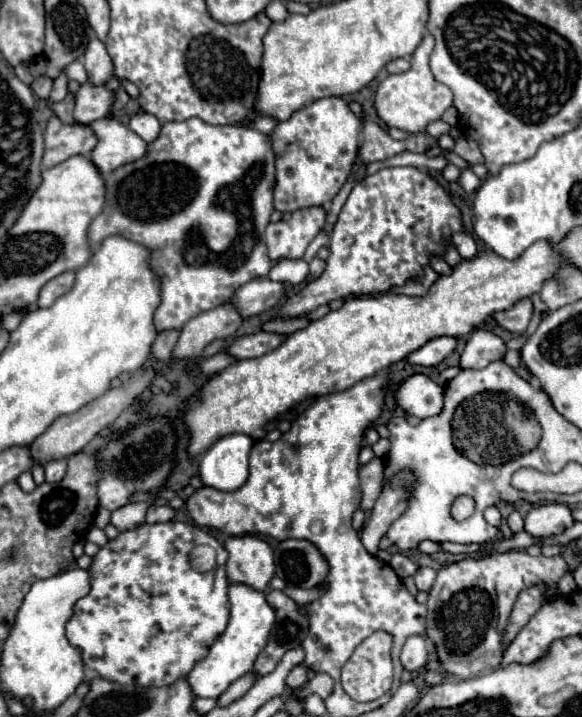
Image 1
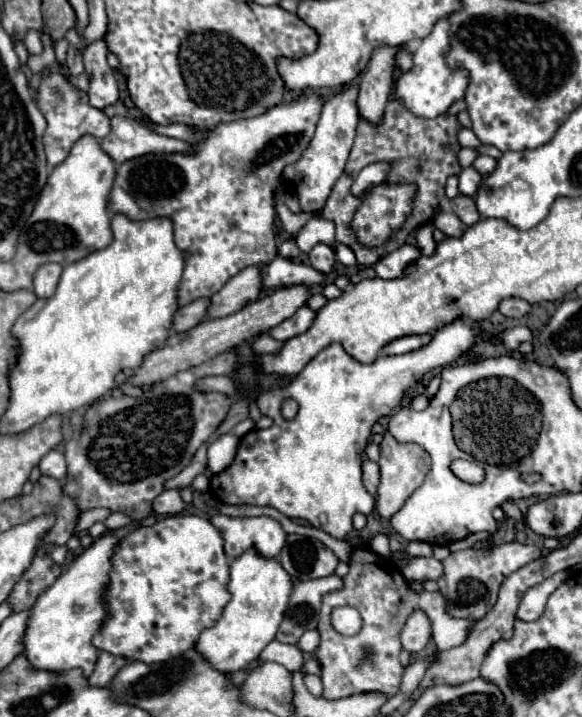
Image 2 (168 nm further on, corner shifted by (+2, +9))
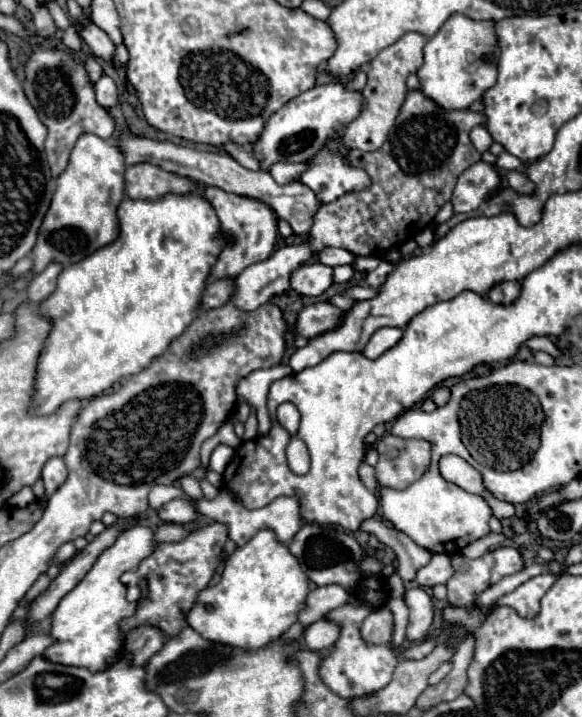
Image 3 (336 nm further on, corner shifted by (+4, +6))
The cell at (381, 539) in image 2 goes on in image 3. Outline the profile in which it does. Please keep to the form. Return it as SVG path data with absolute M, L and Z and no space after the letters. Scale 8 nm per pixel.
M377 518L365 520L363 526L361 526L361 530L377 536L379 542L383 542L385 546L389 546L395 552L399 564L407 564L407 580L405 582L415 580L417 570L423 568L423 566L427 566L429 560L431 560L431 556L433 556L429 550L417 546L407 534L401 534L399 530L387 526L385 522L381 522Z

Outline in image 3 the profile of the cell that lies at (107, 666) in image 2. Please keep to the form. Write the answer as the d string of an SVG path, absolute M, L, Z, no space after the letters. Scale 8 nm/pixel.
M141 624L125 634L125 652L133 656L137 666L145 664L151 656L155 656L165 644L165 634L157 626Z

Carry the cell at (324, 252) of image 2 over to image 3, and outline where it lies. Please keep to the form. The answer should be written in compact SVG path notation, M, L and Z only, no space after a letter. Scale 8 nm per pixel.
M325 248L319 252L319 262L325 266L331 266L331 268L343 266L343 264L351 266L355 262L355 258L357 256L345 248Z

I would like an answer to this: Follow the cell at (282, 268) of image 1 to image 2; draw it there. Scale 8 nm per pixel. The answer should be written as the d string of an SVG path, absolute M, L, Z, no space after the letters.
M293 239L283 241L281 247L279 247L279 255L281 255L283 259L295 259L295 257L299 257L299 249L297 249L295 241L293 241Z

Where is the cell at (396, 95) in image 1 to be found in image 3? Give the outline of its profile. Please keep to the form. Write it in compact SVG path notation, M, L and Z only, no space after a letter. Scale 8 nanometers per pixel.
M453 14L425 46L425 62L417 72L421 76L421 92L439 106L445 106L445 110L469 108L497 82L495 66L499 56L501 48L493 20L473 20L463 14Z

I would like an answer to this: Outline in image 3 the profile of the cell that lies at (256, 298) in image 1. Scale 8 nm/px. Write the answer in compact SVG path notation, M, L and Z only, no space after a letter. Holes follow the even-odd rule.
M321 262L303 264L293 272L291 288L301 296L319 296L333 284L333 268ZM331 274L331 282L329 282Z

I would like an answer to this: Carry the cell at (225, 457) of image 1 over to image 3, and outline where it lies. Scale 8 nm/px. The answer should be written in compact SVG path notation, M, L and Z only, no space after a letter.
M219 444L219 446L213 450L213 454L211 454L209 468L215 470L215 472L219 472L219 474L223 474L225 468L227 468L227 464L229 464L229 460L231 460L231 456L233 456L233 452L235 452L235 450L233 450L231 446Z

